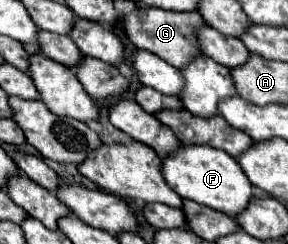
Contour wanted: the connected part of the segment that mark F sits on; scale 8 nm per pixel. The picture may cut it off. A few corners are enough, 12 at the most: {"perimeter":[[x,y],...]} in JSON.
{"perimeter":[[209,145],[161,159],[167,185],[225,215],[241,213],[251,183]]}

